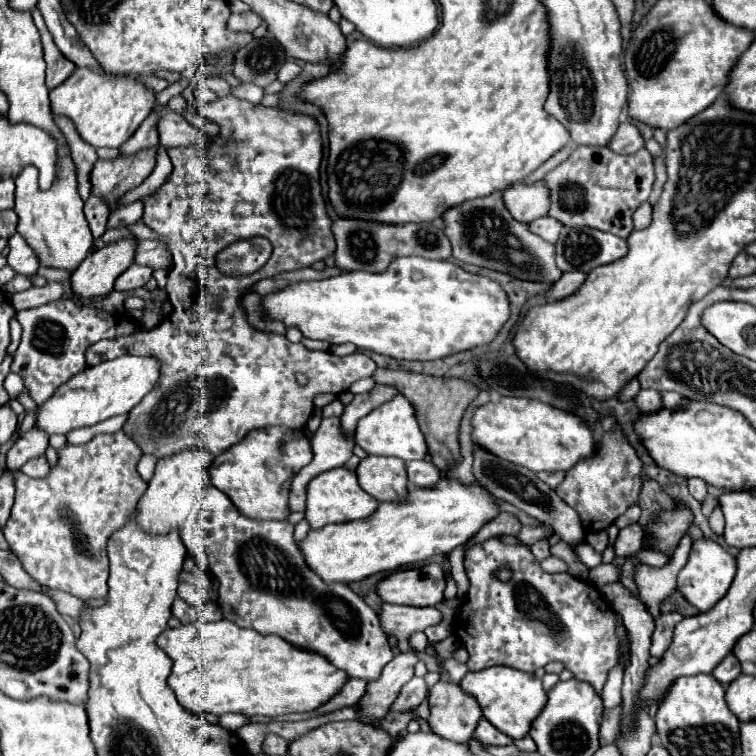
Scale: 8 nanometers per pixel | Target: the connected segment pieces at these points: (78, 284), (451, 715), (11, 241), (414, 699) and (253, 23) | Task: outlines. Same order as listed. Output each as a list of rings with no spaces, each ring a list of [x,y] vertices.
[[[136,238],[120,240],[88,254],[70,276],[72,292],[82,300],[106,296],[112,292],[116,278],[134,262]]]
[[[440,678],[430,688],[428,704],[428,724],[432,726],[434,734],[456,742],[468,742],[472,738],[482,710],[476,698],[464,692],[460,684]]]
[[[18,232],[8,236],[8,246],[10,246],[8,266],[18,274],[28,274],[28,276],[36,274],[40,260],[34,254],[34,250],[28,246],[28,242]]]
[[[412,678],[412,680],[402,688],[402,692],[398,694],[396,702],[392,704],[392,710],[394,710],[394,712],[416,710],[416,708],[424,702],[426,694],[428,694],[426,680],[424,680],[424,678]]]
[[[254,12],[232,14],[228,18],[228,28],[232,28],[232,32],[254,32],[260,24],[262,24],[262,18]]]

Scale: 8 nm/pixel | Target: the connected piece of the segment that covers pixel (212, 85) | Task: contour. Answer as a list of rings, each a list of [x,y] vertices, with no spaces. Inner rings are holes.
[[[220,77],[207,78],[207,87],[214,91],[217,96],[227,96],[231,92],[231,85],[225,83],[226,81]]]

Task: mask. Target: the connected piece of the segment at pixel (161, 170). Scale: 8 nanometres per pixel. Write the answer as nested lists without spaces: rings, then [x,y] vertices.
[[[160,146],[158,152],[156,152],[156,166],[154,166],[154,170],[152,170],[152,174],[150,174],[150,180],[144,182],[142,186],[138,186],[138,188],[134,188],[124,194],[124,196],[120,198],[117,208],[126,206],[138,199],[146,198],[146,196],[150,196],[150,194],[154,194],[154,192],[170,178],[170,174],[172,174],[172,162],[170,162],[168,152],[164,150],[164,146]]]

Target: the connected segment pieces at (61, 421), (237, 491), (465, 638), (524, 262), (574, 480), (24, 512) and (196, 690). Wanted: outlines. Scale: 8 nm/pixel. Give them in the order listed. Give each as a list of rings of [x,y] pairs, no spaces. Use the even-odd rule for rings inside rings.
[[[120,356],[96,366],[88,366],[84,372],[72,376],[56,392],[38,406],[34,428],[52,434],[68,434],[74,428],[94,426],[118,414],[128,414],[144,394],[148,394],[160,376],[160,364],[154,358],[144,356]]]
[[[268,426],[252,430],[240,444],[214,458],[210,468],[212,484],[228,494],[234,506],[256,520],[286,520],[290,516],[288,490],[292,478],[312,460],[310,440],[296,430]]]
[[[500,536],[488,538],[480,544],[472,544],[466,550],[466,574],[470,578],[470,594],[462,602],[456,618],[454,632],[470,654],[466,662],[470,670],[484,670],[490,666],[510,666],[524,672],[536,672],[544,668],[548,662],[558,660],[574,674],[574,678],[590,682],[596,692],[602,692],[606,676],[616,662],[620,662],[618,638],[614,630],[614,610],[586,580],[578,580],[570,574],[548,574],[540,568],[540,562],[532,556],[530,548],[522,544],[504,544]],[[500,568],[508,568],[512,572],[508,582],[496,578]]]
[[[494,192],[486,198],[466,200],[464,204],[450,208],[442,218],[446,222],[444,234],[452,244],[452,256],[460,262],[498,270],[520,280],[548,284],[554,284],[562,274],[554,262],[554,246],[532,234],[526,224],[516,222],[508,214],[502,204],[502,192]]]
[[[620,430],[608,432],[600,440],[600,452],[568,470],[564,482],[556,488],[556,494],[578,512],[586,530],[606,530],[618,516],[626,512],[628,506],[638,502],[642,490],[640,470],[642,462],[638,460],[634,448],[628,444],[626,436]]]
[[[122,430],[116,434],[96,436],[92,442],[84,446],[66,444],[66,448],[58,450],[60,460],[50,470],[46,478],[30,478],[20,470],[10,472],[16,484],[16,500],[12,506],[10,520],[4,526],[4,536],[10,546],[10,552],[20,560],[22,568],[38,580],[38,584],[48,586],[52,590],[62,590],[80,600],[88,598],[106,598],[108,594],[108,538],[116,528],[122,528],[130,514],[136,508],[142,492],[146,490],[146,482],[138,476],[136,464],[142,456],[138,444],[130,440]]]
[[[218,620],[218,622],[196,622],[186,624],[178,628],[166,628],[158,636],[158,646],[170,656],[172,660],[172,672],[168,676],[168,686],[176,694],[176,700],[184,710],[192,714],[214,714],[222,716],[228,712],[254,716],[280,716],[280,714],[292,714],[292,712],[312,712],[326,704],[336,692],[342,690],[346,684],[346,674],[328,664],[324,656],[304,652],[300,648],[294,648],[280,636],[264,636],[256,630],[246,630],[230,620]]]

